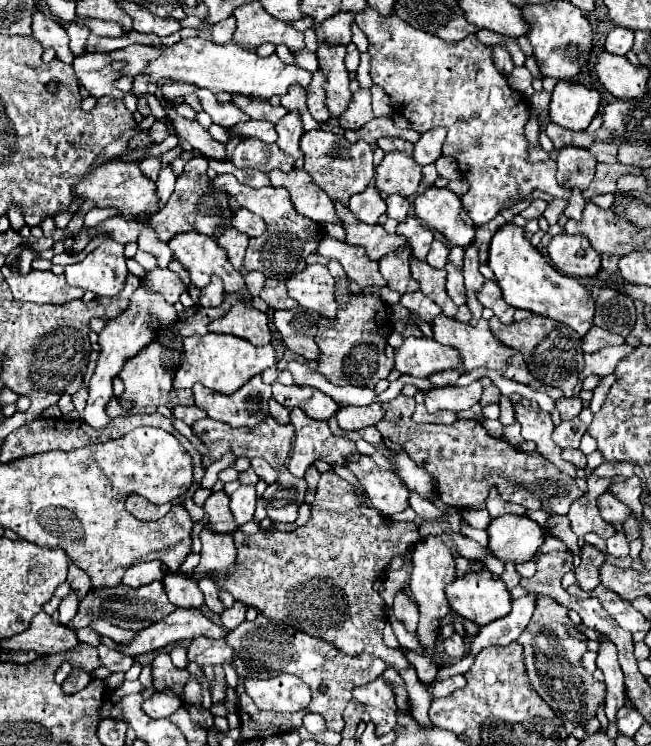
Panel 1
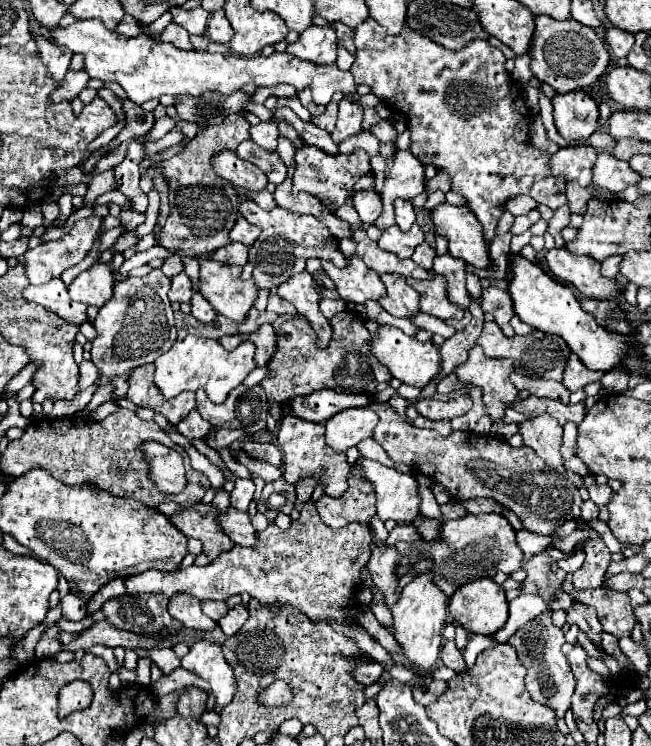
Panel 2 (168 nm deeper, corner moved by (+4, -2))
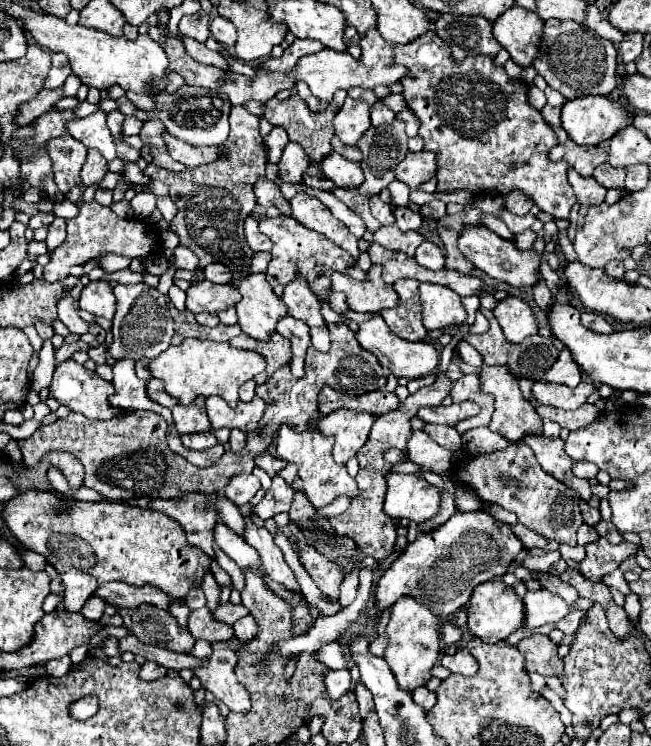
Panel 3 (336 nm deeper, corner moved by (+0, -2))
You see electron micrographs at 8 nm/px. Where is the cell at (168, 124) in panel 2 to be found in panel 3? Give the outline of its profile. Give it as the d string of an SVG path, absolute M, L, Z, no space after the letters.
M133 115L125 117L125 121L123 121L123 135L139 135L141 125L143 123L139 123L139 119L135 119Z

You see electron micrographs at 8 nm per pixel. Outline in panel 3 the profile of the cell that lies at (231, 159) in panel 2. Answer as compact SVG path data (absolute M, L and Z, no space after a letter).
M261 179L255 185L255 195L257 195L257 203L263 207L277 207L281 215L291 215L291 203L283 197L281 189L267 179Z

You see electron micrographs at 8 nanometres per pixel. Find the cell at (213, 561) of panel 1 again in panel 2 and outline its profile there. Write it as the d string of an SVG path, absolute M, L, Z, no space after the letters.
M199 503L197 507L193 507L189 511L175 513L171 517L171 521L187 537L199 539L203 543L203 553L209 559L215 559L217 555L221 555L223 551L233 547L231 539L227 539L227 535L223 535L219 531L219 523L215 523L215 507L213 505Z

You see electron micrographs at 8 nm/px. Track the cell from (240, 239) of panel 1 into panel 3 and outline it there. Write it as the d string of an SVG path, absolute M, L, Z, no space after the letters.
M211 263L203 269L203 275L207 281L211 283L227 283L231 281L231 273L227 271L227 267L223 267L221 263Z

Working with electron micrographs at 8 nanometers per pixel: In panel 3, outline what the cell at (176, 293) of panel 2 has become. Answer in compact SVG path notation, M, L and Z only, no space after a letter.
M199 281L191 283L187 289L187 309L191 313L217 313L235 307L239 303L239 297L241 295L233 283L215 285L211 281Z

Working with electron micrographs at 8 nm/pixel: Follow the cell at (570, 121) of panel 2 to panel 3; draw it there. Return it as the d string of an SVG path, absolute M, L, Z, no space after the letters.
M577 97L563 105L563 129L577 145L599 145L633 123L633 115L609 97Z

